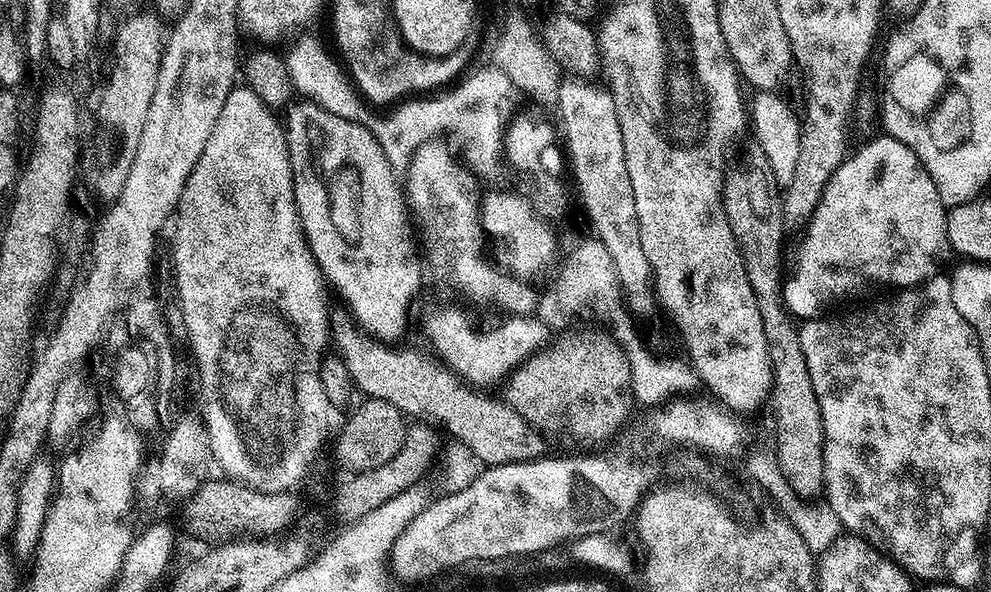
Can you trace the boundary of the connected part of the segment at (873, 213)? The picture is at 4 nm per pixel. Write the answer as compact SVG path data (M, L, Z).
M880 134L877 140L862 145L856 153L853 151L829 178L821 200L802 232L804 241L796 252L792 277L783 281L784 307L801 321L811 320L821 315L824 300L850 295L856 288L856 280L893 284L896 290L924 283L943 269L940 267L944 264L944 255L949 255L947 221L944 203L932 180L922 174L920 159L902 142Z

